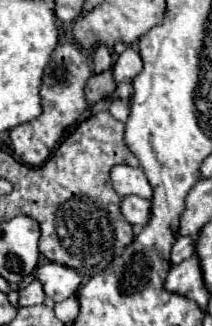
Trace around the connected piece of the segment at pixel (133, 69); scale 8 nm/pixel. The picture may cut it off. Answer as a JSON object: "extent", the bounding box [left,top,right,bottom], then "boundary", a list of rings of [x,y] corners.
{"extent":[114,47,142,83],"boundary":[[[128,47],[116,61],[114,65],[114,79],[116,83],[130,83],[134,81],[134,77],[142,71],[142,59],[140,53],[134,51],[132,47]]]}

